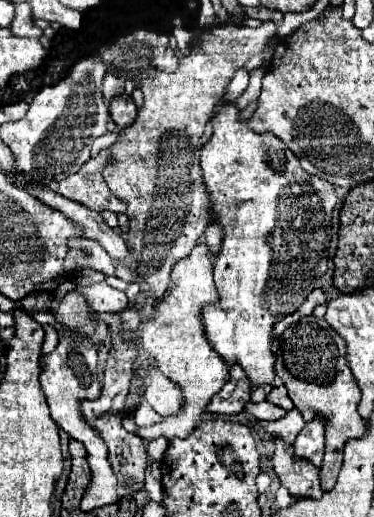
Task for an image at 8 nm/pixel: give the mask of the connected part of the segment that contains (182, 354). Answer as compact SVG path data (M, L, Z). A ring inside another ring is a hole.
M196 244L192 254L174 266L166 294L154 304L152 316L144 322L142 330L138 332L140 346L156 360L162 374L166 374L166 378L170 378L182 390L182 410L178 414L166 416L160 424L154 424L150 428L136 430L136 434L144 442L150 442L160 436L168 440L176 436L190 436L196 424L200 422L204 408L210 404L212 396L222 390L222 386L228 382L228 366L218 354L214 354L214 350L210 350L200 322L202 306L216 302L218 292L212 280L212 262L208 250L204 244Z

